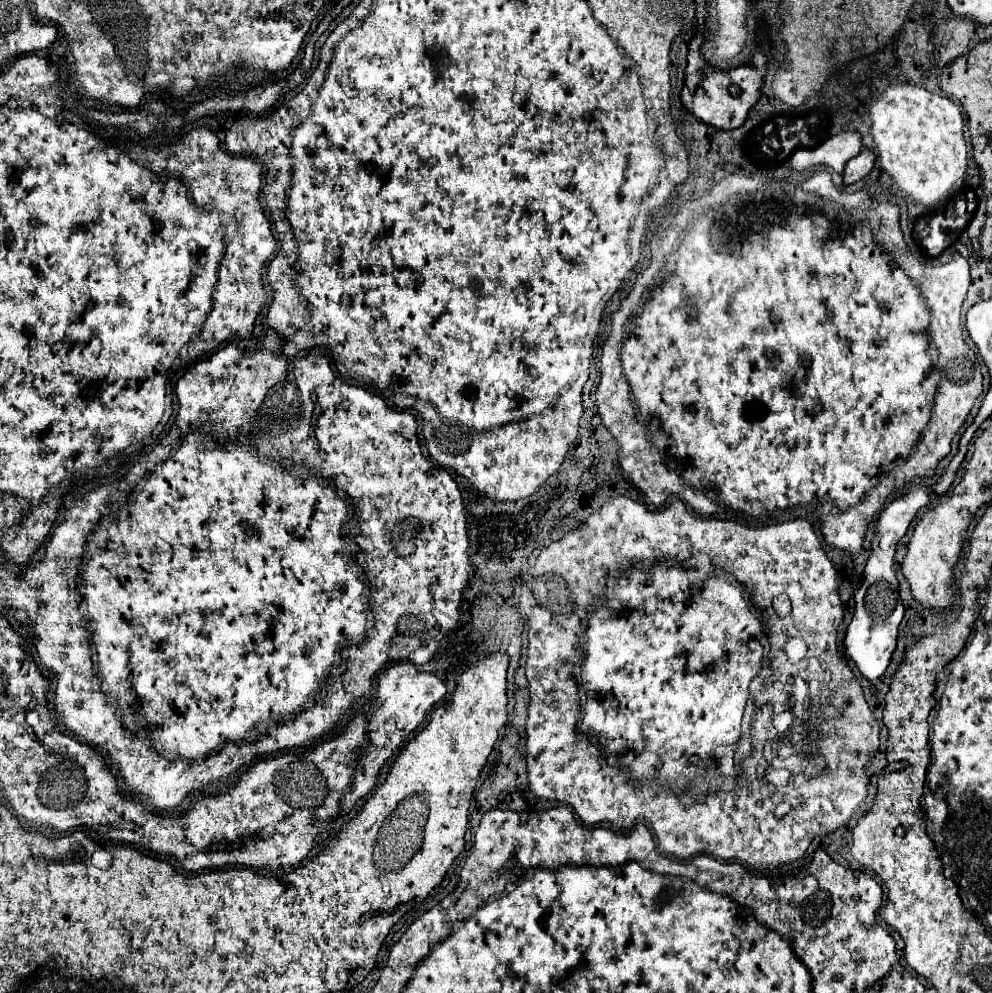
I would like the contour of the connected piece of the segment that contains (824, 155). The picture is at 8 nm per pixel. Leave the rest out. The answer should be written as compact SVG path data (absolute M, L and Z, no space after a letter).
M839 133L829 137L823 145L815 149L799 149L791 157L791 167L795 171L809 171L813 167L829 167L837 173L843 171L845 163L863 149L859 133Z

